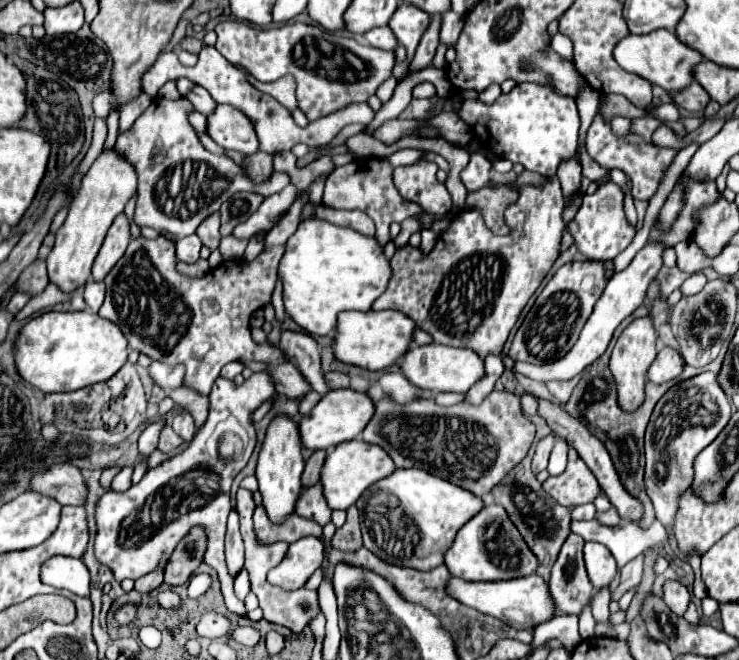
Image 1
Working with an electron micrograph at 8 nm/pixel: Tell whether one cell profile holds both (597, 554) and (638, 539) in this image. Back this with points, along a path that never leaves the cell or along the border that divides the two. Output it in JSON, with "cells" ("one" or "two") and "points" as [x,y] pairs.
{"cells":"two","points":[[586,542],[597,542],[601,545],[605,545],[605,547],[609,549],[609,551],[613,554],[613,557],[616,559],[618,570]]}

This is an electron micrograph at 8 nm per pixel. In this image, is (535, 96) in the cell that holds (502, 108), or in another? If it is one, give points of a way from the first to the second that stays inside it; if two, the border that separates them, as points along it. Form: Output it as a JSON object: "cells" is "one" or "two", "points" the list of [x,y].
{"cells":"one","points":[[520,102]]}

